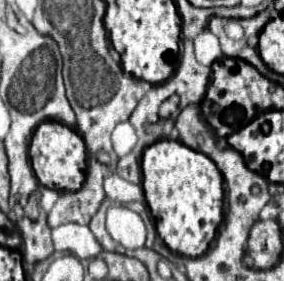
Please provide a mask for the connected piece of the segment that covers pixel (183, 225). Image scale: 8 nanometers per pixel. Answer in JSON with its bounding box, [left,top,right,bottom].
[141,139,223,257]

